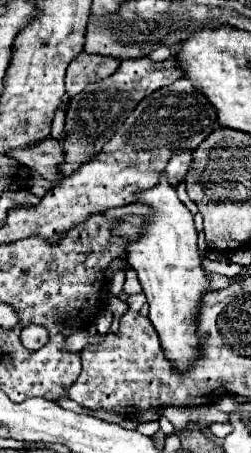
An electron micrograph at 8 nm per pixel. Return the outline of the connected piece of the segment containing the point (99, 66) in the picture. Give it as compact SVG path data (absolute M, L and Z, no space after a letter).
M79 53L75 61L67 67L65 77L65 89L69 97L75 97L81 93L89 83L109 77L119 67L119 61L107 55L91 55L91 53Z

